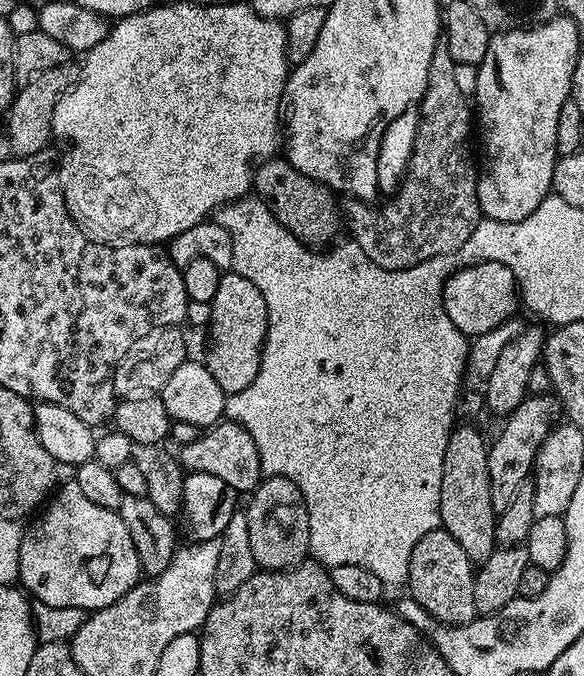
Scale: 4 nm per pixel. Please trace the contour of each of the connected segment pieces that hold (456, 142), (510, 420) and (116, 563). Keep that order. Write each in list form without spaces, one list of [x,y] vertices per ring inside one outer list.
[[[437,45],[434,57],[430,62],[430,74],[427,76],[427,88],[424,91],[424,96],[419,103],[420,108],[420,125],[416,128],[416,141],[412,144],[412,157],[408,160],[408,173],[404,176],[404,185],[396,192],[396,197],[393,198],[389,204],[384,204],[381,208],[372,208],[371,203],[358,200],[355,198],[347,201],[348,205],[343,205],[342,216],[346,221],[346,228],[352,231],[351,239],[355,243],[362,246],[362,254],[366,254],[366,258],[370,258],[370,262],[374,262],[378,266],[382,266],[386,270],[402,270],[403,268],[409,268],[415,264],[421,264],[426,262],[430,258],[435,256],[445,256],[448,252],[456,252],[466,242],[466,238],[470,238],[470,234],[474,234],[474,226],[479,224],[482,219],[482,213],[480,211],[480,189],[476,186],[476,178],[478,175],[478,168],[472,165],[472,144],[468,139],[472,136],[472,120],[474,124],[474,112],[472,112],[468,106],[470,104],[469,99],[462,94],[458,89],[458,84],[454,79],[453,72],[454,62],[450,58],[450,54],[445,45]]]
[[[545,390],[535,396],[529,394],[523,402],[503,421],[504,429],[488,446],[488,465],[490,466],[490,506],[497,514],[504,512],[510,502],[514,502],[514,493],[533,475],[536,454],[542,442],[551,434],[562,416],[560,397]]]
[[[74,478],[62,484],[47,501],[44,516],[37,515],[20,537],[19,583],[33,601],[48,606],[105,608],[141,579],[134,538],[130,538],[119,511],[88,501]]]

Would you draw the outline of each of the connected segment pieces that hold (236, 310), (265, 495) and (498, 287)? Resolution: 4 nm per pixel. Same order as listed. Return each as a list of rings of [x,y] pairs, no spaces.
[[[228,270],[219,278],[217,293],[208,305],[208,311],[208,346],[202,362],[225,395],[229,396],[250,386],[257,377],[261,350],[268,332],[266,302],[254,282],[235,270]]]
[[[264,476],[260,485],[247,497],[248,508],[243,509],[246,526],[250,530],[250,554],[260,570],[292,568],[309,559],[310,518],[302,490],[285,476]]]
[[[482,262],[481,264],[470,264],[452,273],[444,281],[444,309],[454,322],[454,326],[460,333],[469,338],[475,338],[486,334],[486,330],[494,330],[502,326],[506,321],[517,315],[516,307],[521,307],[520,290],[516,286],[516,279],[510,270],[510,266],[502,266],[502,262]]]

